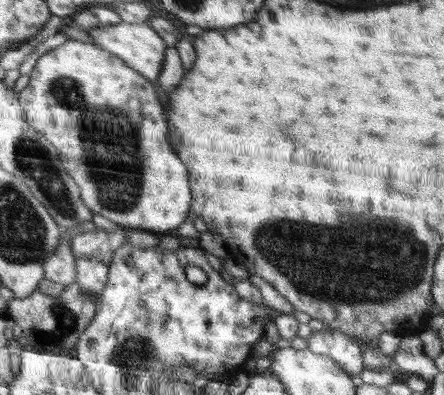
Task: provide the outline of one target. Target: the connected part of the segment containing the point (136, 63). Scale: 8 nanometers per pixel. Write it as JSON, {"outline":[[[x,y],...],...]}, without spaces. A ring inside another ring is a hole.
{"outline":[[[119,22],[113,25],[104,25],[88,29],[89,35],[93,37],[93,44],[109,51],[113,55],[117,55],[119,59],[130,64],[132,68],[136,68],[154,81],[158,78],[162,70],[163,60],[167,51],[165,41],[155,33],[148,23],[136,24],[131,22]]]}

